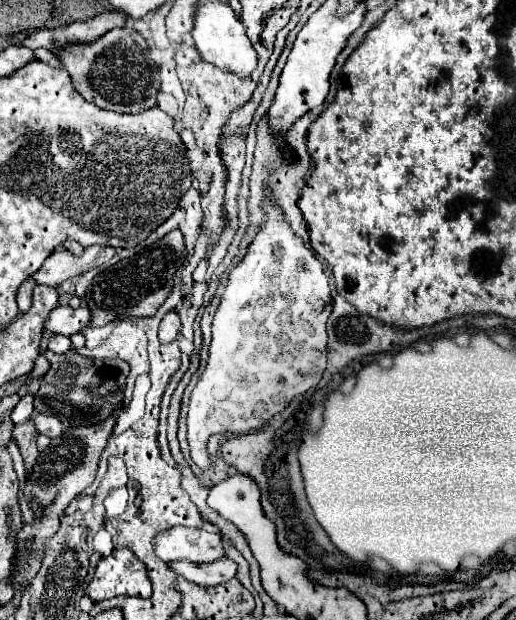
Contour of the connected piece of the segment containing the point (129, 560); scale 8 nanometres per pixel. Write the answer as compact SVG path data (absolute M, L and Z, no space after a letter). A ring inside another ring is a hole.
M118 548L110 556L98 562L94 580L88 584L86 594L94 602L102 602L114 596L152 596L152 580L146 566L128 548Z

